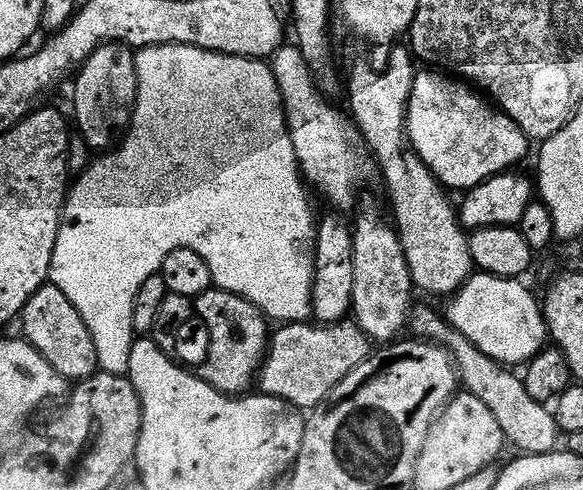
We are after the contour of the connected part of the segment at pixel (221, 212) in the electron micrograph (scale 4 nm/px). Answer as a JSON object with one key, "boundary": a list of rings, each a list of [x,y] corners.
{"boundary":[[[169,42],[168,44],[156,44],[155,46],[144,46],[134,50],[134,75],[136,76],[136,96],[134,97],[134,108],[130,111],[130,125],[126,127],[121,135],[120,141],[116,148],[109,152],[99,153],[94,159],[83,168],[78,174],[78,179],[69,183],[66,191],[66,197],[60,207],[58,216],[58,231],[52,248],[52,258],[50,260],[49,281],[56,284],[56,288],[60,288],[60,292],[64,292],[64,296],[68,296],[68,300],[72,300],[72,304],[76,308],[76,312],[80,312],[80,316],[84,320],[84,324],[90,327],[90,335],[94,341],[96,356],[98,357],[98,366],[106,370],[110,374],[126,374],[128,368],[128,356],[130,355],[130,344],[136,337],[136,331],[132,324],[132,300],[136,296],[136,288],[140,288],[140,284],[144,284],[144,280],[148,280],[150,274],[157,274],[162,269],[162,261],[168,252],[172,252],[176,248],[192,248],[192,252],[196,252],[196,256],[200,256],[204,260],[204,264],[208,264],[208,272],[210,273],[210,281],[219,290],[227,290],[236,296],[240,296],[244,300],[251,302],[261,314],[266,315],[267,319],[274,320],[278,318],[279,323],[284,322],[300,322],[311,317],[310,313],[310,285],[314,279],[314,264],[312,254],[308,247],[311,245],[312,239],[316,234],[316,213],[310,207],[310,198],[306,195],[308,191],[307,183],[302,177],[302,173],[298,170],[298,161],[296,160],[296,152],[292,148],[292,140],[288,136],[288,128],[286,127],[286,117],[282,111],[282,97],[278,91],[278,85],[274,79],[273,72],[270,71],[269,65],[265,61],[257,58],[245,58],[244,56],[236,56],[235,54],[221,54],[215,50],[205,50],[204,48],[196,48],[188,44],[176,44]]]}

